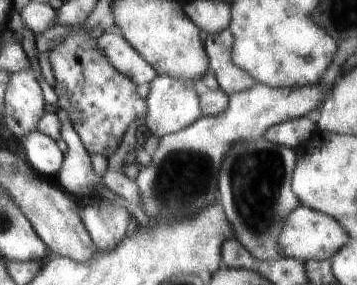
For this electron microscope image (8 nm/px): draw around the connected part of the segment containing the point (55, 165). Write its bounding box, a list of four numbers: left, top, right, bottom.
[23,130,67,180]

